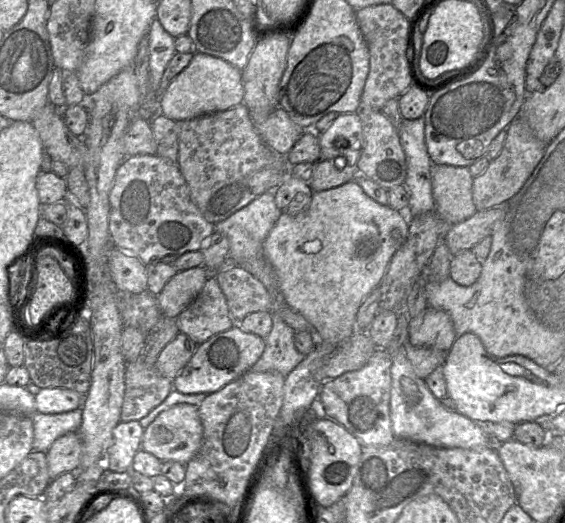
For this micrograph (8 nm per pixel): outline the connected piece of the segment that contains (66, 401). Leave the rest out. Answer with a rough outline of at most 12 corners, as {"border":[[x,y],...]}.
{"border":[[65,388],[35,395],[36,412],[59,414],[82,408],[85,395]]}

